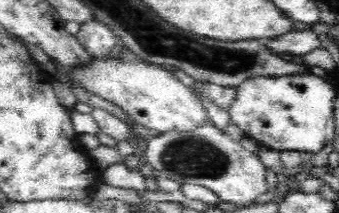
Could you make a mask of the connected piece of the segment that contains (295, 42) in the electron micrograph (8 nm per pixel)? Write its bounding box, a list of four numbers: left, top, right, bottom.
[265,30,320,55]

